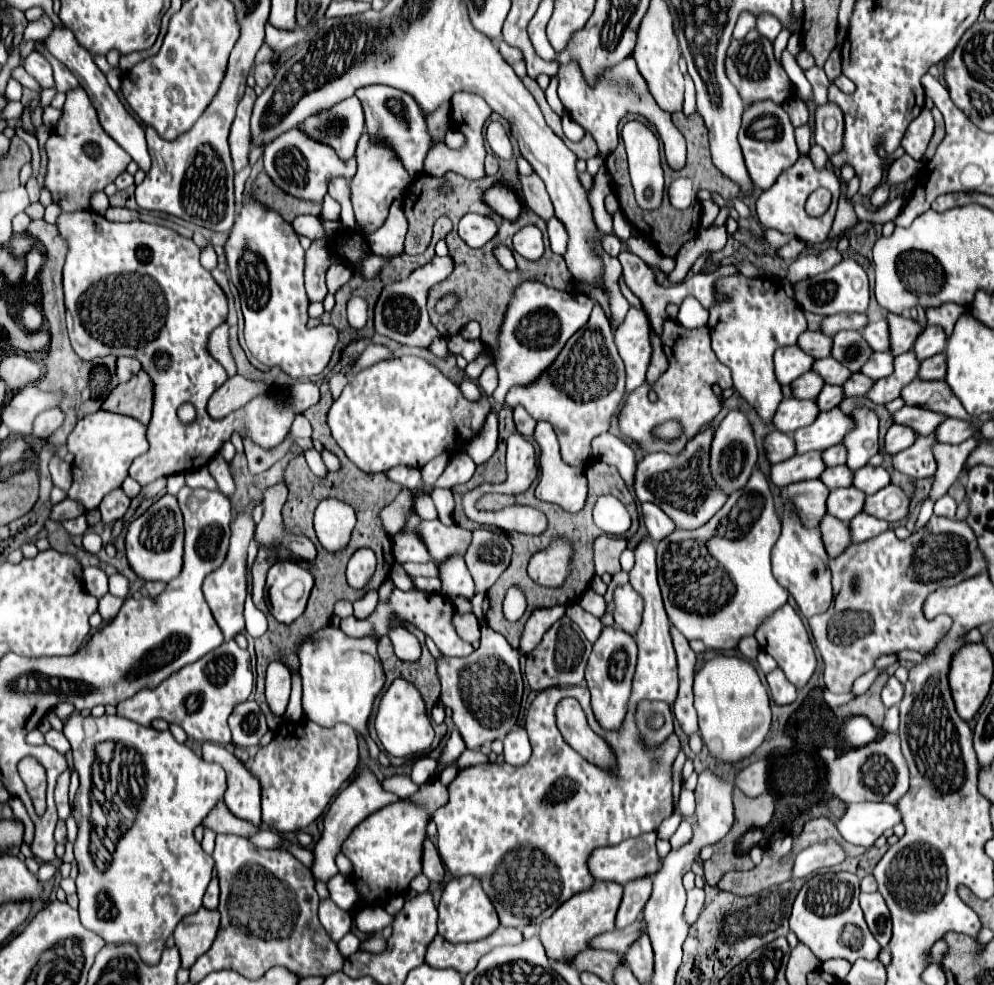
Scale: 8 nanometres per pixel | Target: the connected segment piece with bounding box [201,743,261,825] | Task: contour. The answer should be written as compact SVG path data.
M203 743L201 747L203 759L209 763L219 763L227 773L227 791L223 799L231 813L261 825L261 793L259 781L255 781L253 773L223 745Z

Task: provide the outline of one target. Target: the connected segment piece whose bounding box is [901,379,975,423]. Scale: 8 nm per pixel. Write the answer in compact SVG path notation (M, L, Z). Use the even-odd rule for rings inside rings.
M913 379L907 387L903 387L901 399L905 401L905 405L923 407L923 409L929 409L929 411L945 415L945 417L961 419L961 421L967 421L967 423L975 421L975 417L971 417L963 409L961 401L951 393L951 389L945 381Z

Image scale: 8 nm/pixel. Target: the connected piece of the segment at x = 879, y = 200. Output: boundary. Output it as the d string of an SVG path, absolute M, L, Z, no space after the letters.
M879 185L873 193L871 193L871 205L873 207L881 207L887 203L887 197L889 197L889 187L887 185Z

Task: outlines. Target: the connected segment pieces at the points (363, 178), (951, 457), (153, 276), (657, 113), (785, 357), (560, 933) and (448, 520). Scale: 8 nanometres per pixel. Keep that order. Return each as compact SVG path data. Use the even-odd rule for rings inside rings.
M363 135L359 139L355 155L357 155L357 173L349 185L351 203L353 203L353 211L355 211L355 219L357 219L357 229L361 233L373 233L387 219L391 203L397 197L403 197L405 189L411 183L411 177L407 177L407 171L403 169L403 165L399 165L399 161L395 161L395 155L387 153L385 145L371 145L371 141L367 141L367 135Z
M967 439L959 445L943 445L943 443L933 445L933 453L937 459L937 473L933 477L933 485L927 495L931 501L941 499L949 491L949 487L957 481L967 455L975 447L977 447L975 439Z
M95 211L63 213L55 225L67 241L63 291L67 329L75 353L85 361L105 355L135 357L153 381L153 413L147 425L149 451L129 467L129 477L139 485L205 467L233 433L251 437L263 449L277 447L289 433L293 419L319 403L319 387L313 381L301 381L285 389L287 403L283 389L273 389L271 395L252 399L246 408L223 419L211 419L207 401L227 381L227 373L207 353L207 337L211 329L225 321L227 299L211 273L201 267L201 249L169 227L143 221L111 223ZM123 279L137 279L139 293L117 297L115 283L119 281L121 287ZM183 403L195 407L195 421L179 421L177 409Z
M627 57L621 63L617 63L611 69L605 69L595 81L595 85L589 85L579 69L579 65L575 61L569 63L559 63L559 71L557 71L557 79L559 79L559 99L565 105L567 113L571 115L571 119L575 119L585 131L589 131L593 135L593 139L599 145L599 151L603 155L609 155L615 151L617 147L617 125L619 121L627 115L627 113L635 113L645 117L649 123L653 123L653 127L661 133L677 133L675 125L671 123L671 115L667 111L663 111L655 99L651 97L647 83L643 79L643 75L639 73L635 59Z
M797 345L777 349L775 351L775 375L781 385L789 385L799 375L807 373L807 369L811 369L813 361L815 359L807 353L803 353Z
M595 881L589 889L567 899L551 917L547 917L547 921L541 923L539 937L547 951L547 957L569 961L569 957L575 957L575 953L579 953L579 949L587 949L587 941L591 941L591 937L611 931L615 927L615 913L619 909L621 897L623 885Z
M435 487L435 493L431 493L431 499L433 499L437 515L439 515L437 519L443 525L453 525L453 495L451 495L451 491Z

